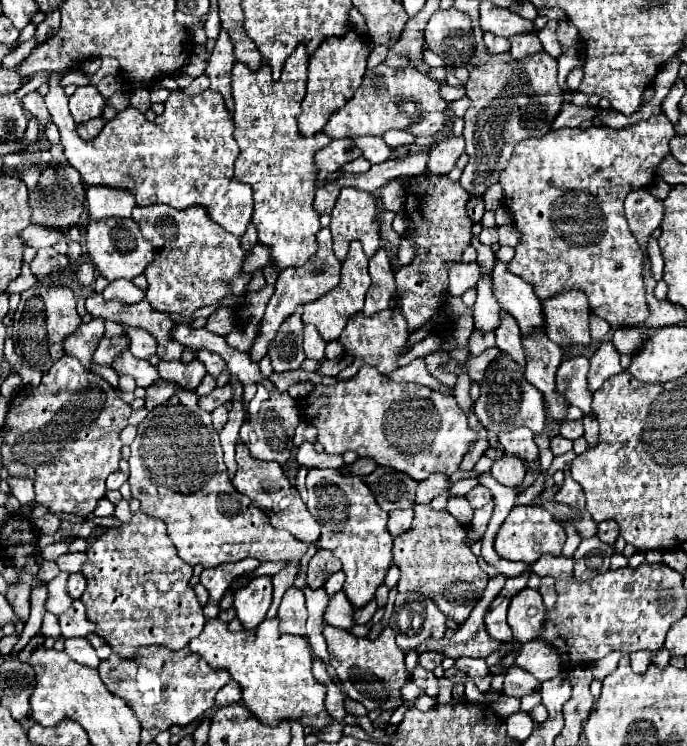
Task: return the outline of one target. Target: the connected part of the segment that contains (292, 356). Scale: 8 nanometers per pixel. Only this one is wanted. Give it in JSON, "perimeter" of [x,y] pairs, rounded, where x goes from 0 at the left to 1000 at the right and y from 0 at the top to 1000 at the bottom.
{"perimeter":[[[434,413],[413,437],[408,437],[408,448],[396,456],[396,464],[390,469],[390,477],[396,483],[399,499],[419,499],[434,496],[440,485],[445,483],[445,475],[440,469],[440,429],[437,429],[440,413]]]}

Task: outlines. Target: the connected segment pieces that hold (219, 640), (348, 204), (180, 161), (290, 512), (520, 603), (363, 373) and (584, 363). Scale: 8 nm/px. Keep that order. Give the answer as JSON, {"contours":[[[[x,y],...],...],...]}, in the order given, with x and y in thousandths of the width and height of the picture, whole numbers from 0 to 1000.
{"contours":[[[[402,828],[384,831],[373,845],[335,847],[329,834],[303,831],[294,850],[274,863],[309,895],[326,895],[352,920],[352,941],[387,973],[405,973],[410,965],[434,965],[454,979],[472,979],[483,962],[472,949],[475,922],[454,906],[454,871],[445,855],[408,850]]],[[[498,252],[495,255],[495,263],[492,263],[489,276],[483,282],[483,298],[480,298],[480,308],[483,308],[483,319],[486,319],[486,340],[495,351],[501,351],[512,322],[527,324],[536,346],[541,346],[553,335],[553,311],[550,311],[547,290],[550,290],[550,276],[547,276],[547,268],[541,265],[541,260],[518,255],[518,252]]],[[[90,97],[73,99],[73,123],[64,129],[64,137],[76,153],[76,164],[87,172],[87,193],[93,196],[99,220],[119,233],[125,247],[186,255],[195,260],[201,276],[242,273],[256,282],[294,276],[329,311],[341,316],[358,311],[367,292],[367,255],[341,239],[341,214],[349,201],[338,182],[338,155],[320,126],[300,121],[288,129],[268,129],[256,121],[239,139],[239,153],[224,164],[215,164],[204,147],[186,142],[137,188],[125,190],[111,180],[87,105]]],[[[355,595],[344,598],[344,619],[346,619],[346,630],[344,630],[344,638],[338,641],[341,654],[349,662],[358,662],[364,668],[367,668],[367,662],[390,662],[393,670],[396,670],[396,678],[393,678],[390,689],[393,689],[393,700],[396,700],[399,708],[419,710],[437,727],[460,727],[463,724],[466,702],[454,694],[454,689],[448,686],[445,676],[440,673],[434,657],[419,646],[419,641],[413,638],[413,633],[410,633],[405,619],[373,617],[370,611],[364,611],[361,598],[355,598]]],[[[763,788],[745,804],[739,815],[739,836],[748,847],[748,855],[757,861],[771,861],[792,839],[795,812],[783,791]]],[[[527,491],[527,496],[509,509],[483,517],[460,517],[457,525],[443,534],[443,552],[448,566],[463,574],[463,592],[472,598],[475,606],[498,609],[504,603],[512,603],[524,614],[541,614],[547,622],[588,633],[606,646],[614,646],[635,633],[658,638],[667,630],[675,609],[681,606],[681,595],[696,587],[696,579],[681,571],[678,555],[658,531],[646,531],[629,523],[623,534],[606,536],[606,531],[591,517],[571,512],[539,491]]],[[[850,477],[818,485],[809,501],[809,523],[815,523],[815,528],[821,528],[833,544],[841,544],[847,547],[850,555],[859,555],[862,528],[856,523],[853,499],[856,499],[856,480]]]]}

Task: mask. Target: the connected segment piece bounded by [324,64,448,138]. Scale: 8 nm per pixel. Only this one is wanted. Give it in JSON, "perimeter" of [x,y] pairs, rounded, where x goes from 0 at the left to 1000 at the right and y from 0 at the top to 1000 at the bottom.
{"perimeter":[[[550,86],[544,94],[533,94],[530,110],[489,153],[472,169],[472,180],[480,185],[518,185],[518,182],[556,182],[568,172],[591,172],[608,164],[623,150],[646,150],[652,139],[638,126],[640,113],[608,97],[606,91],[574,94],[562,86]]]}

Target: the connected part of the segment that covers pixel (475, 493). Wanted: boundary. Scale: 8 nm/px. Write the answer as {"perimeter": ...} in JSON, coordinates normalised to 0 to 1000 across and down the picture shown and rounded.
{"perimeter":[[[696,649],[693,654],[687,654],[687,660],[684,660],[678,668],[681,668],[684,678],[693,684],[693,681],[702,681],[702,678],[707,678],[707,676],[716,670],[716,660],[713,660],[707,651]]]}

